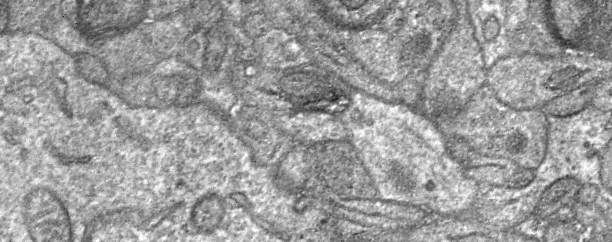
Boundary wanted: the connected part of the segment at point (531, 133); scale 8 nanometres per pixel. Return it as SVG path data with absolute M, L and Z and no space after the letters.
M486 83L468 103L451 116L431 118L446 137L459 137L468 142L474 153L503 157L514 161L521 169L535 170L544 159L548 123L543 108L516 110L502 103Z

